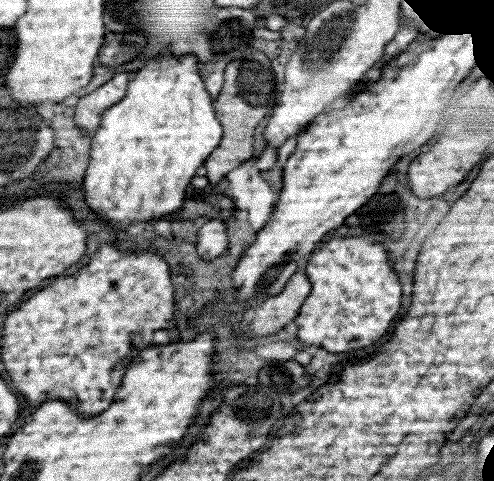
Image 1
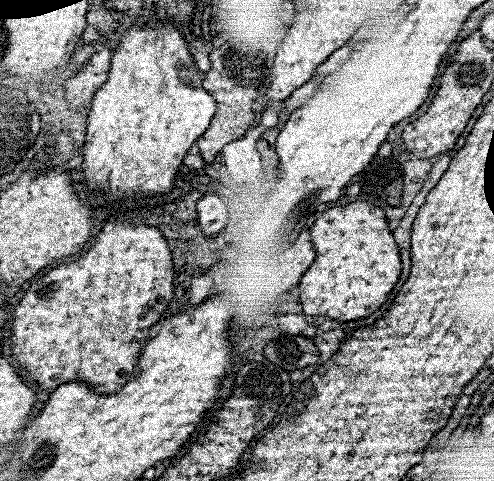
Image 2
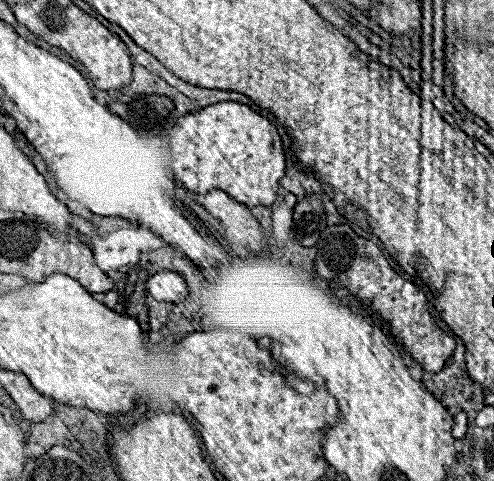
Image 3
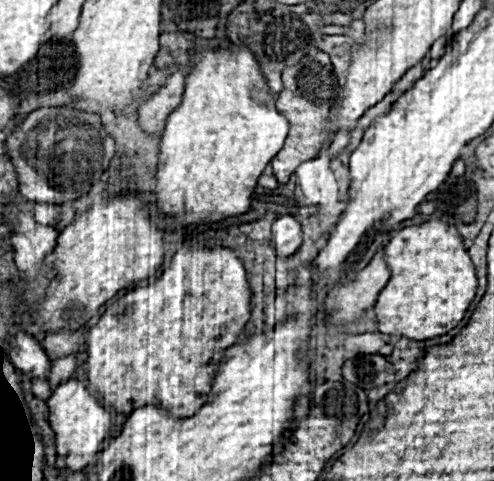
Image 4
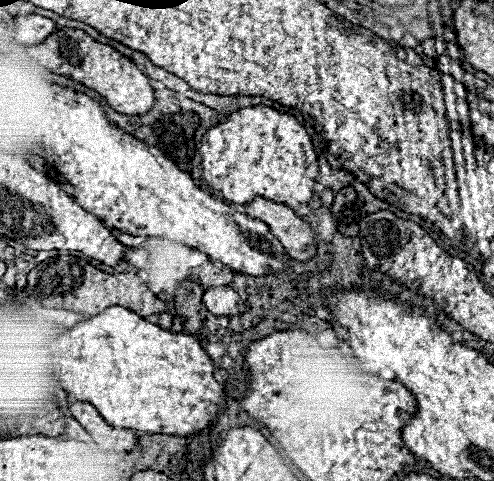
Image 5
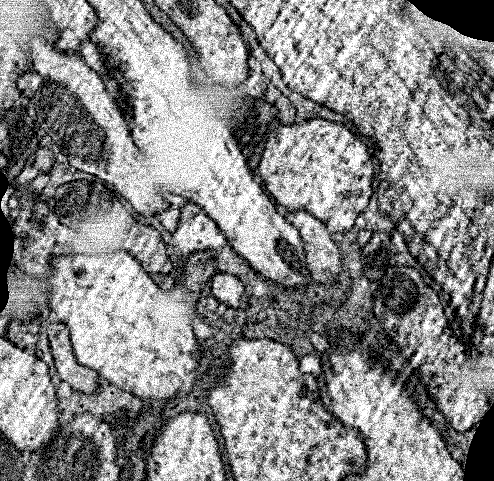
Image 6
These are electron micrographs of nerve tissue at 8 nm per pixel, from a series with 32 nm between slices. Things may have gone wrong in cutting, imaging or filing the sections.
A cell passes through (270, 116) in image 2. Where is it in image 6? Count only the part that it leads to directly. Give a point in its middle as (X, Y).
(169, 217)

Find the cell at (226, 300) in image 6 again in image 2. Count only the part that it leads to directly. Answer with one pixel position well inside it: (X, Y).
(213, 210)

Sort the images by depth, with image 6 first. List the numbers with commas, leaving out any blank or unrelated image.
6, 5, 1, 3, 4, 2

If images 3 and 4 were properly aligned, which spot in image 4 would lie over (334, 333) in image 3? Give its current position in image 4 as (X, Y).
(257, 408)

